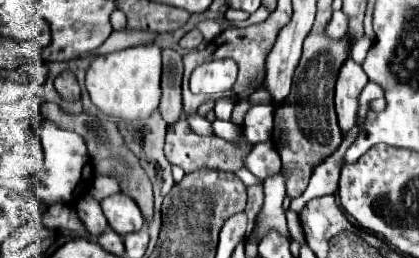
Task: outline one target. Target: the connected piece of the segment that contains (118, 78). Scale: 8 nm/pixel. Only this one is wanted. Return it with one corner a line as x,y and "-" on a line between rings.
129,47
123,51
113,51
109,55
97,57
85,77
91,101
107,115
135,121
147,119
159,105
161,97
161,49
159,47

